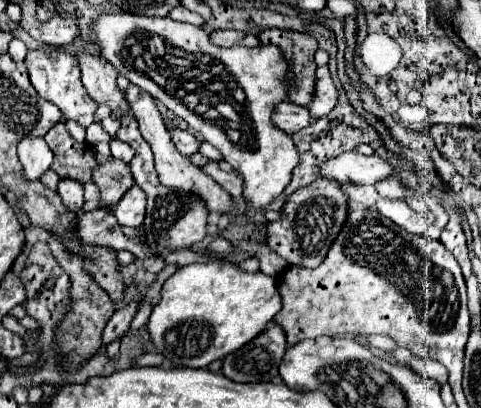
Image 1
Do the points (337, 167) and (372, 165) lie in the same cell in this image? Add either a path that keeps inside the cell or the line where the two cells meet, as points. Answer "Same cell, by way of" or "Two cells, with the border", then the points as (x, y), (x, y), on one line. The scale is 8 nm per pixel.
Same cell, by way of (354, 169)

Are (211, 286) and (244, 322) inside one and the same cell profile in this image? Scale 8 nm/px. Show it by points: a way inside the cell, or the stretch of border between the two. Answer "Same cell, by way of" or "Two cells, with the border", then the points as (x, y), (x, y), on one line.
Same cell, by way of (242, 291)

